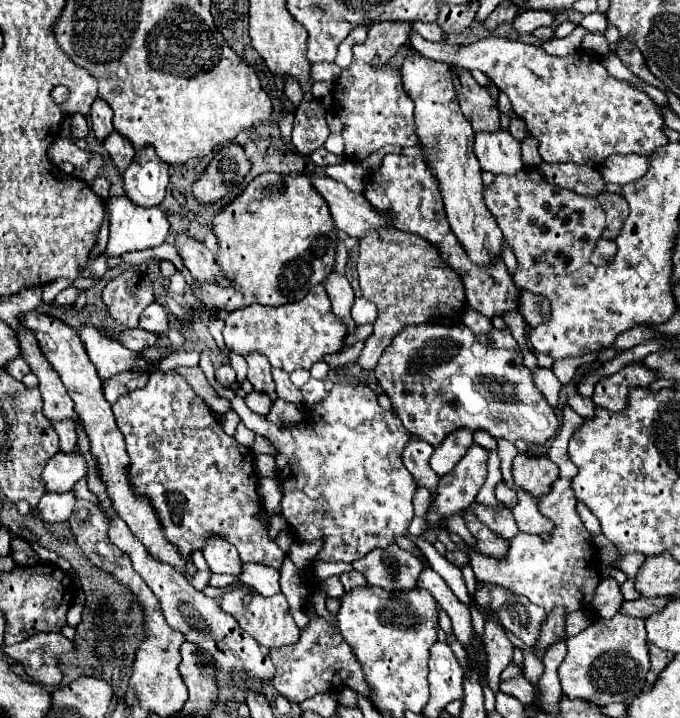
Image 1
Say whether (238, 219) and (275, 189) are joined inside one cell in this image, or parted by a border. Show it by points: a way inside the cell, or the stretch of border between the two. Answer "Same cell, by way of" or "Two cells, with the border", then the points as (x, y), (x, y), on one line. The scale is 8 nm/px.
Same cell, by way of (241, 219), (273, 210)

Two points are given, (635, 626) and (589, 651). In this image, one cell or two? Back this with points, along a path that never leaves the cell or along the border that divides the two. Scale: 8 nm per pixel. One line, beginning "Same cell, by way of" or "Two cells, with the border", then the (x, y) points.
Same cell, by way of (614, 643)

